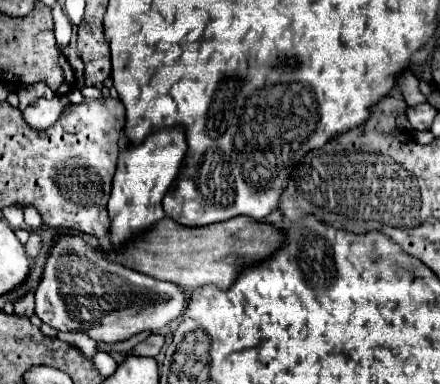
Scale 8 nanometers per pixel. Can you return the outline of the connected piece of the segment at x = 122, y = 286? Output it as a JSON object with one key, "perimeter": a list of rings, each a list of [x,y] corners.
{"perimeter":[[[62,233],[48,249],[34,313],[58,331],[84,331],[94,341],[116,343],[140,331],[168,325],[184,313],[186,303],[184,291],[176,283],[158,281],[118,265],[100,245],[94,247],[76,233]]]}

